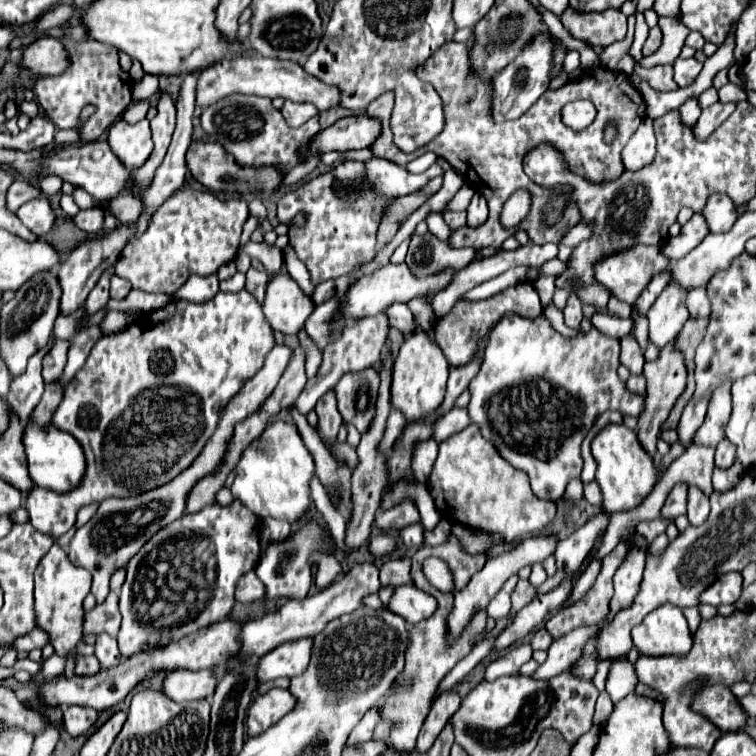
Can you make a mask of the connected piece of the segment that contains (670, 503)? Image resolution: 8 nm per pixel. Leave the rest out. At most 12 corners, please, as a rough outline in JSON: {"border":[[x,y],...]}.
{"border":[[674,485],[660,519],[676,519],[686,509],[686,485]]}

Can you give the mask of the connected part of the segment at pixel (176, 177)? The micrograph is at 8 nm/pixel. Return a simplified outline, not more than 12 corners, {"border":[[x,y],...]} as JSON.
{"border":[[184,77],[178,123],[162,165],[144,193],[146,211],[130,225],[142,235],[150,215],[184,185],[184,153],[192,143],[196,77]]}

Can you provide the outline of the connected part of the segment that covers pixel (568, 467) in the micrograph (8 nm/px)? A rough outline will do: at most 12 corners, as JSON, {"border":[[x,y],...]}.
{"border":[[542,315],[490,331],[468,413],[538,499],[598,415],[640,417],[618,341]]}

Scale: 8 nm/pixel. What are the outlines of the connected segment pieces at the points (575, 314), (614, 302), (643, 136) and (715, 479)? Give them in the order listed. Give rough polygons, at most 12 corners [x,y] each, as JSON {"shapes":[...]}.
{"shapes":[[[572,293],[564,307],[564,321],[578,329],[582,321],[582,303]],[[610,297],[608,311],[620,318],[631,316],[631,305]],[[644,119],[622,149],[624,171],[652,163],[656,137]],[[742,465],[714,469],[714,491],[730,491],[742,477]]]}

